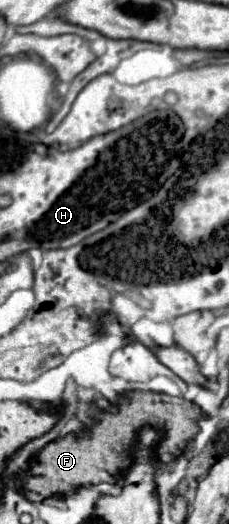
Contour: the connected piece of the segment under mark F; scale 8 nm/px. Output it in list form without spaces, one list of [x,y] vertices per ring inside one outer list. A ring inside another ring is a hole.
[[[127,391],[117,403],[117,411],[101,411],[101,421],[97,421],[85,435],[65,435],[47,443],[35,457],[31,457],[29,469],[19,475],[19,493],[29,501],[43,501],[51,495],[67,495],[73,489],[89,483],[115,483],[121,471],[129,465],[129,447],[133,443],[135,431],[141,425],[165,427],[165,437],[159,443],[157,455],[159,463],[165,463],[179,455],[187,443],[197,435],[195,417],[199,407],[183,397],[169,397],[153,391]]]

